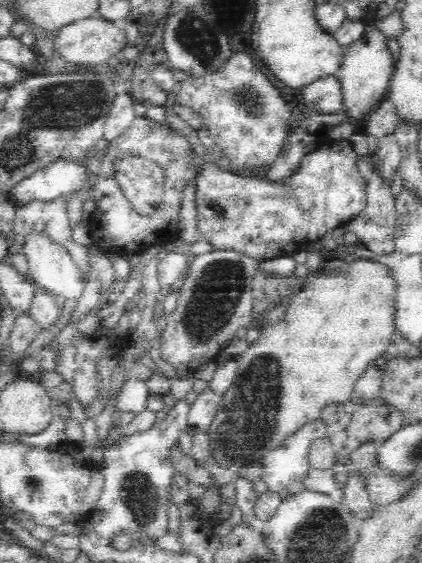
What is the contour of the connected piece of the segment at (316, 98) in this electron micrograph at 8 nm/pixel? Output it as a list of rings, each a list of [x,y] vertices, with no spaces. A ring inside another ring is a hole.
[[[329,75],[307,84],[301,88],[301,96],[303,96],[302,103],[307,107],[313,107],[319,114],[335,114],[343,108],[341,85],[335,75]]]

